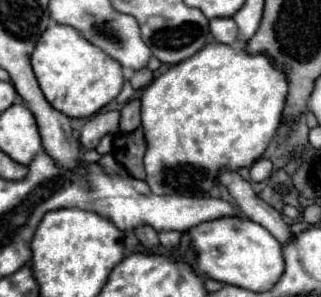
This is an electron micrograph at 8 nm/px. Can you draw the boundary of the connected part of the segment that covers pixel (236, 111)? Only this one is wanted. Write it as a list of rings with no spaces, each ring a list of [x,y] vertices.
[[[209,43],[191,59],[169,67],[141,95],[141,121],[147,135],[145,171],[147,185],[157,195],[191,195],[203,197],[219,175],[221,167],[233,171],[251,167],[275,137],[287,97],[287,77],[275,69],[265,55],[251,55],[245,49],[235,51],[231,45]]]

